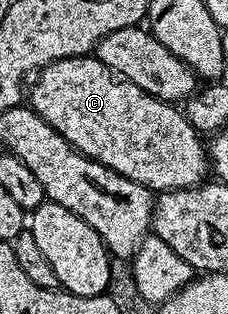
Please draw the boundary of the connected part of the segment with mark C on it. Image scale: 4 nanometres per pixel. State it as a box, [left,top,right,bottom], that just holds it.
[30,56,211,191]

